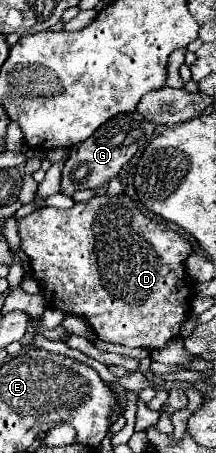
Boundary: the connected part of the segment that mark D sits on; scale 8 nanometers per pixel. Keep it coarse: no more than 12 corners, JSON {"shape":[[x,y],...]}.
{"shape":[[125,193],[19,219],[47,307],[163,349],[191,243]]}

